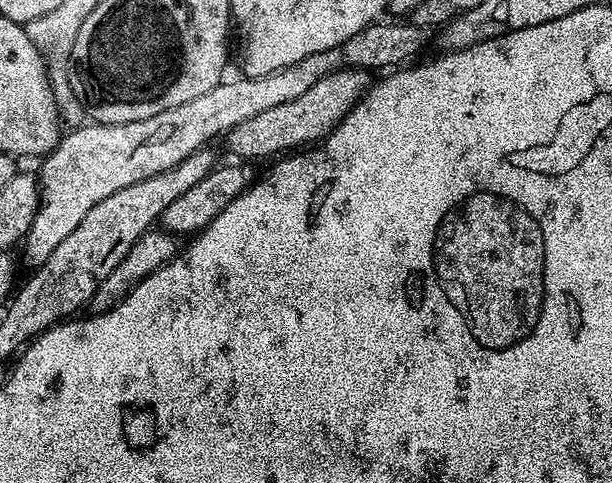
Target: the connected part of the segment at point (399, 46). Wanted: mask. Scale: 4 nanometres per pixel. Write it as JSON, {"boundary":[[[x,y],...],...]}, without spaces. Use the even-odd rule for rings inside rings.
{"boundary":[[[377,20],[372,25],[362,28],[362,32],[350,36],[350,40],[346,40],[342,45],[330,48],[326,52],[314,52],[314,56],[305,56],[304,59],[298,60],[298,64],[290,64],[278,72],[266,72],[266,76],[253,78],[229,77],[210,88],[210,92],[197,96],[187,104],[178,104],[178,108],[166,108],[166,112],[158,112],[158,116],[146,116],[146,120],[134,120],[126,124],[85,124],[65,133],[56,149],[43,155],[41,162],[44,163],[41,164],[40,170],[38,169],[40,207],[34,216],[34,224],[30,224],[30,232],[22,239],[25,256],[32,264],[45,262],[50,252],[54,252],[54,248],[58,248],[58,244],[62,244],[62,240],[66,240],[66,236],[70,236],[70,232],[74,232],[74,228],[78,228],[78,224],[86,220],[86,212],[90,212],[94,204],[106,200],[106,196],[114,196],[114,192],[122,192],[122,188],[130,188],[130,184],[138,184],[138,180],[150,180],[150,176],[158,176],[158,172],[174,168],[179,162],[186,160],[186,156],[212,144],[208,142],[214,141],[219,134],[220,137],[227,135],[228,131],[242,124],[242,120],[250,120],[253,116],[267,112],[269,108],[278,108],[278,104],[298,100],[298,96],[303,96],[308,89],[314,88],[314,84],[327,74],[345,68],[369,72],[384,69],[387,71],[389,68],[400,68],[411,63],[415,59],[412,57],[420,53],[427,44],[430,38],[429,31],[416,26],[411,20],[384,21]]]}

